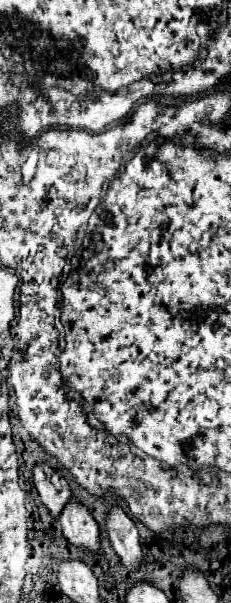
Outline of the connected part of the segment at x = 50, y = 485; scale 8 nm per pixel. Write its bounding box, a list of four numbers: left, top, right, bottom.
[33,464,71,518]

